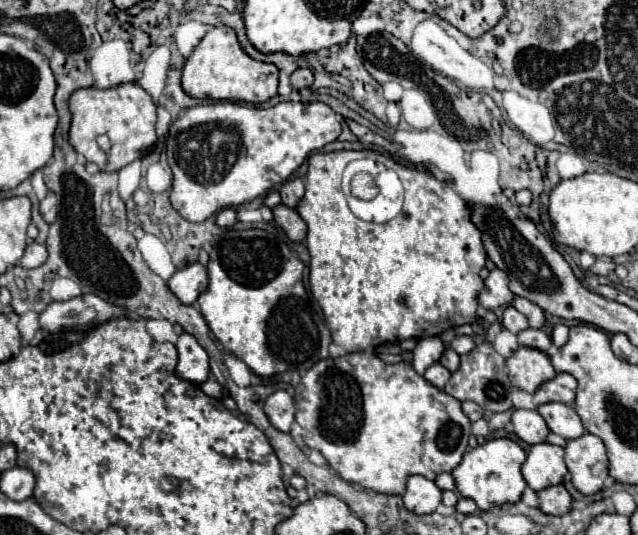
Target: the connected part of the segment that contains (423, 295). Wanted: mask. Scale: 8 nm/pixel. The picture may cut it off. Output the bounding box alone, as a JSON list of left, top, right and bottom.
[296,151,486,353]

